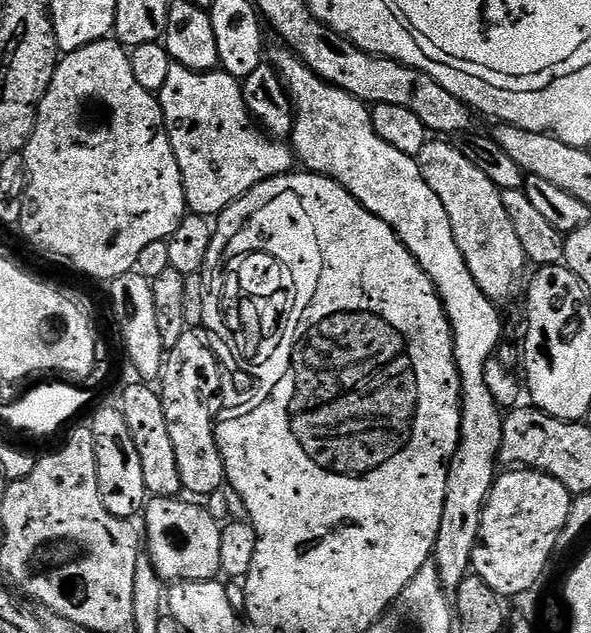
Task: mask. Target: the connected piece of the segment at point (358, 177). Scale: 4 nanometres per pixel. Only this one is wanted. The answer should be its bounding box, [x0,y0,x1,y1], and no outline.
[271,47,503,591]

